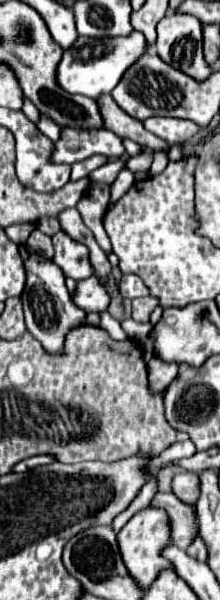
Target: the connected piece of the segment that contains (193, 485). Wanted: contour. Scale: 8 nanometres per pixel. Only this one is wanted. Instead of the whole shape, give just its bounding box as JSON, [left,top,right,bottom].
[172,472,198,504]

